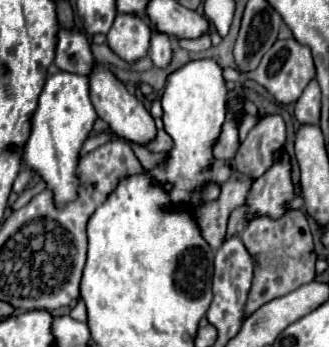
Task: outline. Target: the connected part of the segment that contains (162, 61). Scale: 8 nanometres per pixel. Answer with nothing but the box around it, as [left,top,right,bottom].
[149,32,171,68]

